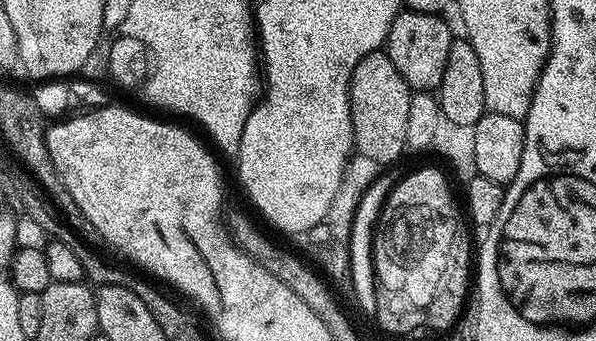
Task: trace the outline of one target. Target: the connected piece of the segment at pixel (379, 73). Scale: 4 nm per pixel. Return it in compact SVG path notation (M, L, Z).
M384 49L368 54L355 68L351 76L349 99L351 100L351 122L353 145L356 153L373 162L393 162L407 147L407 112L411 109L409 86L399 74L399 68L391 64Z

